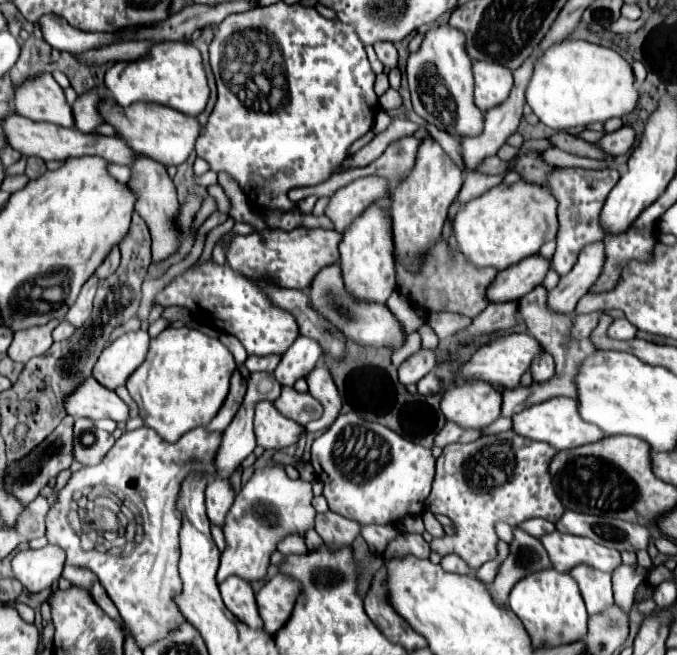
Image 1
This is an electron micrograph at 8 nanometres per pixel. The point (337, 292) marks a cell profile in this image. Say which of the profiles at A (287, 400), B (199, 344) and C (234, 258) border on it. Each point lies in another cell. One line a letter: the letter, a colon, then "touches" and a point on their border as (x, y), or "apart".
A: apart
B: apart
C: touches (317, 272)

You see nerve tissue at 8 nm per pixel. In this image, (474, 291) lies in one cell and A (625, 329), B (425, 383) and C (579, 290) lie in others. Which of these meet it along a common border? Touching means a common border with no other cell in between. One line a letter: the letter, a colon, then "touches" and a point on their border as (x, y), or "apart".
A: apart
B: apart
C: apart

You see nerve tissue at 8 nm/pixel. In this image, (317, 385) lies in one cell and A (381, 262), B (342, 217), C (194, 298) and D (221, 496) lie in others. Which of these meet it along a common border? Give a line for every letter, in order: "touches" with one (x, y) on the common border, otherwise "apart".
A: apart
B: apart
C: apart
D: apart

